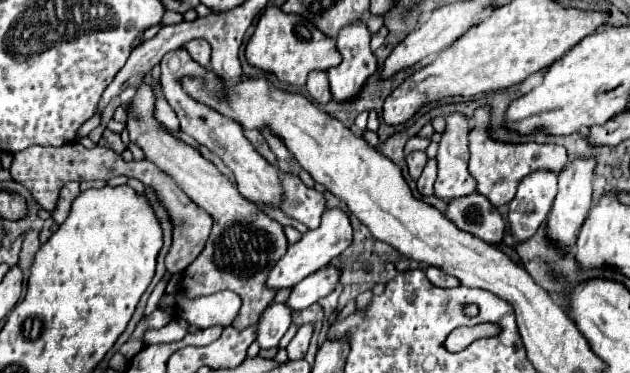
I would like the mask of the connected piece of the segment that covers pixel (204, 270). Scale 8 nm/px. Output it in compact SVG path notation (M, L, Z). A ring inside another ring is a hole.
M144 83L138 87L136 97L130 101L130 115L126 127L130 131L130 141L142 147L146 159L156 163L170 177L174 177L182 191L204 211L208 211L214 219L214 227L204 251L182 273L180 289L186 293L188 299L230 289L238 293L242 299L242 307L232 325L236 329L246 329L254 325L276 295L276 291L270 291L266 287L266 277L288 249L282 225L270 219L254 203L246 201L238 193L236 185L226 175L222 175L208 159L204 159L196 149L162 129L162 125L154 119L154 93Z

